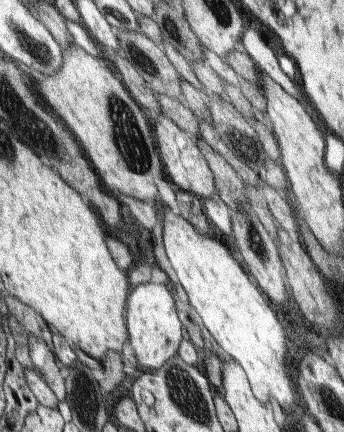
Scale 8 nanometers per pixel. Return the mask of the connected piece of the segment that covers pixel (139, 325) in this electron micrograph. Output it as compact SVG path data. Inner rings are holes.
M146 282L138 284L133 291L130 292L126 302L126 318L127 318L127 332L130 333L129 342L135 351L135 358L139 362L140 373L153 372L161 368L173 355L178 354L179 345L183 341L183 334L181 334L181 322L179 322L179 314L173 306L173 294L171 288L167 284L155 284Z

